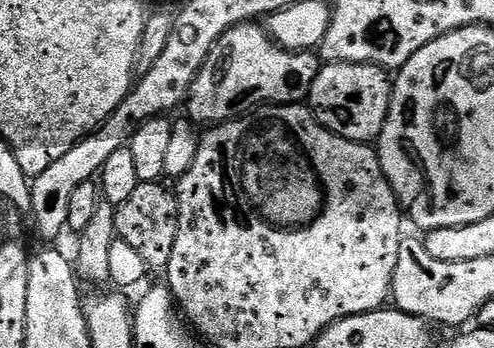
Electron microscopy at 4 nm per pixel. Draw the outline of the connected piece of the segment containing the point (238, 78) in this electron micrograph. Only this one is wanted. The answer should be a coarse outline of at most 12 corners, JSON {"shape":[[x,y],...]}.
{"shape":[[241,23],[204,61],[184,111],[195,125],[305,104],[314,51]]}

